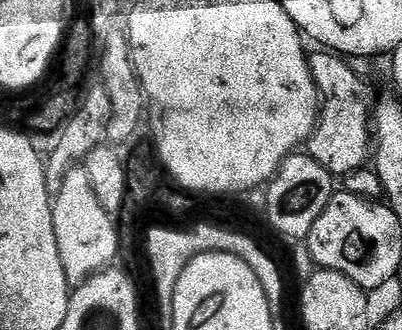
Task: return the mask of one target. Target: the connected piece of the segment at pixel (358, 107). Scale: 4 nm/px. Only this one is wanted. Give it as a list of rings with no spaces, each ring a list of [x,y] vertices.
[[[317,50],[309,56],[309,69],[321,96],[317,129],[308,138],[307,154],[334,178],[343,178],[366,167],[371,160],[371,117],[375,96],[369,93],[365,80],[352,68],[350,61],[328,50]]]

